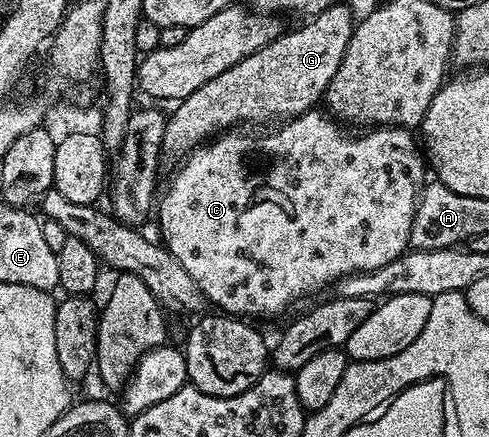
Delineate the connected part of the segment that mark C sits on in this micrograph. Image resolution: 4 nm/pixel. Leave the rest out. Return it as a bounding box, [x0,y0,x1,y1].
[154,107,426,319]

